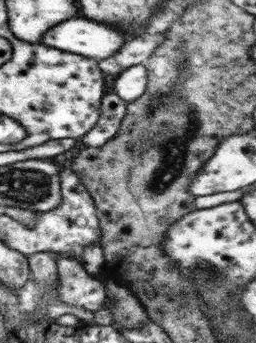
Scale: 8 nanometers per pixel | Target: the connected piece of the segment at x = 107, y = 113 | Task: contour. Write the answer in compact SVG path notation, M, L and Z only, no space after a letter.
M116 92L108 93L101 99L101 114L96 125L84 134L82 141L87 147L102 147L115 137L127 116L127 102Z

